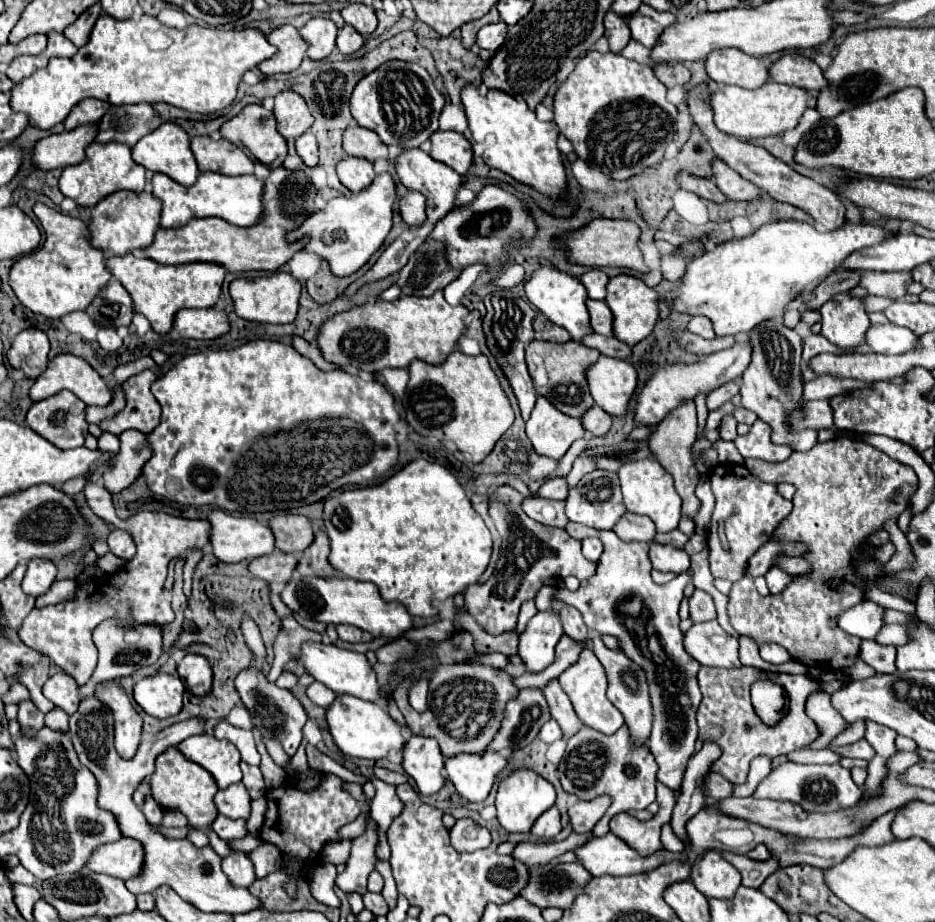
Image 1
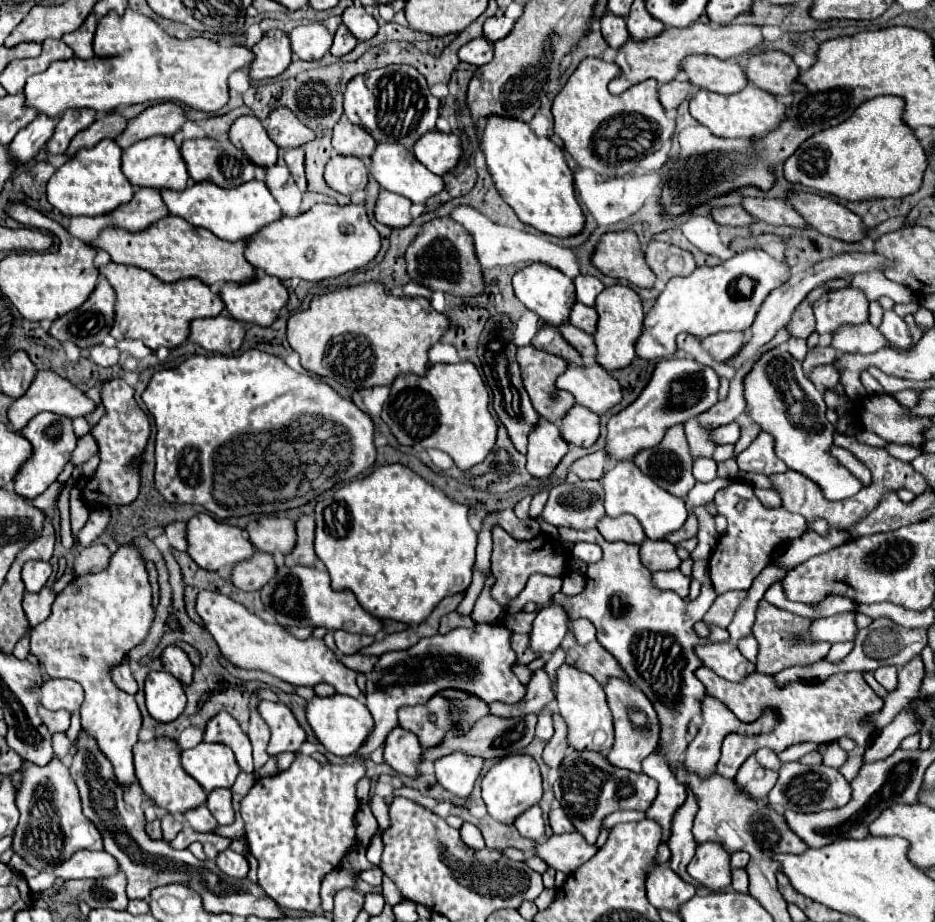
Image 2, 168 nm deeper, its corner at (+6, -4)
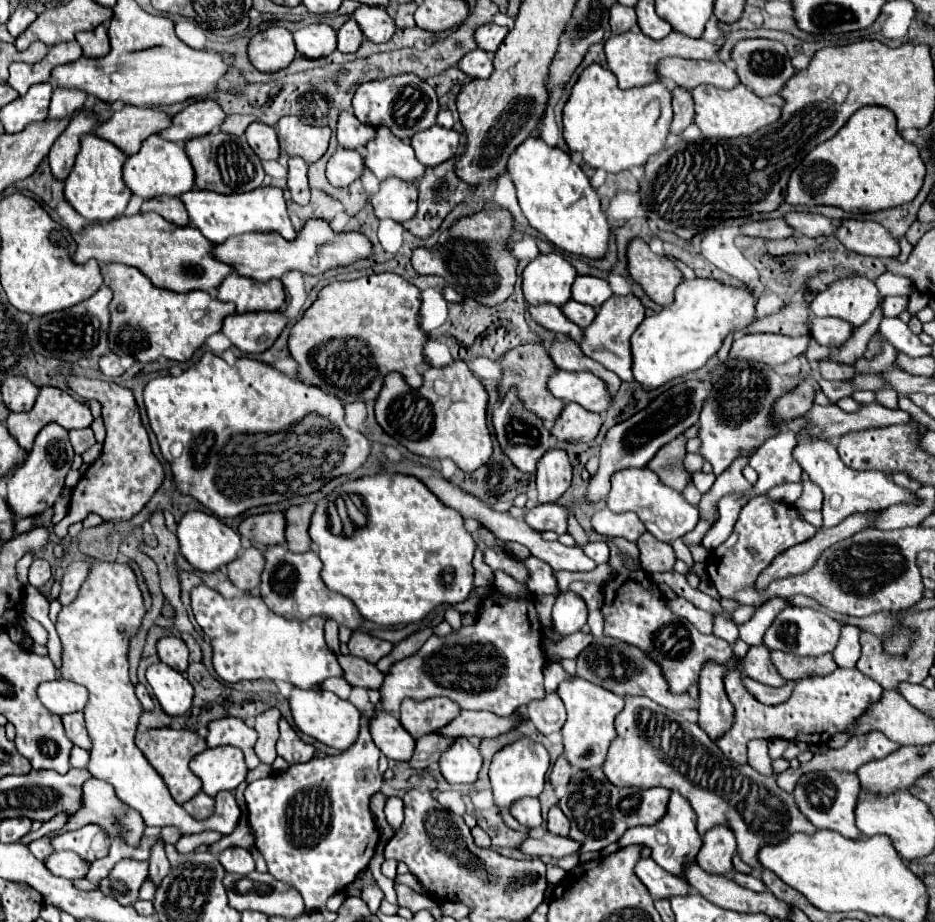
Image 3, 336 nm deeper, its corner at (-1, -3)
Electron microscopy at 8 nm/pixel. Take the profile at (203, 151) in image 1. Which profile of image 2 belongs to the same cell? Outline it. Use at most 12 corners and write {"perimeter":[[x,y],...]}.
{"perimeter":[[185,140],[189,176],[233,188],[255,164],[229,140]]}

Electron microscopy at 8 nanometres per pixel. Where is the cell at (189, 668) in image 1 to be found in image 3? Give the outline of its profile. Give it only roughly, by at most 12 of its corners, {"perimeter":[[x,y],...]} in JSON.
{"perimeter":[[166,635],[156,643],[162,663],[182,673],[188,669],[188,647]]}

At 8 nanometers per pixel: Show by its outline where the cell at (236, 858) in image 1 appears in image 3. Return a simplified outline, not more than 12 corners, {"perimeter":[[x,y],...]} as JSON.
{"perimeter":[[248,849],[222,851],[220,863],[228,873],[246,875],[254,871]]}

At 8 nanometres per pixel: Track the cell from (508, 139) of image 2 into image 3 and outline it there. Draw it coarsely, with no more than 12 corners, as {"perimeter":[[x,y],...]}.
{"perimeter":[[528,137],[518,203],[554,247],[604,259],[610,225],[570,155]]}

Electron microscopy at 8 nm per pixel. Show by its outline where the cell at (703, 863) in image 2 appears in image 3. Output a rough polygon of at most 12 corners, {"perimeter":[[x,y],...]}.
{"perimeter":[[724,825],[704,833],[696,861],[712,875],[726,875],[736,853]]}

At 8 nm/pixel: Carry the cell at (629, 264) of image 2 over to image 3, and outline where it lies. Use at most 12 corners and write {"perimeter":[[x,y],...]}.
{"perimeter":[[642,239],[628,271],[660,307],[674,301],[682,271]]}

